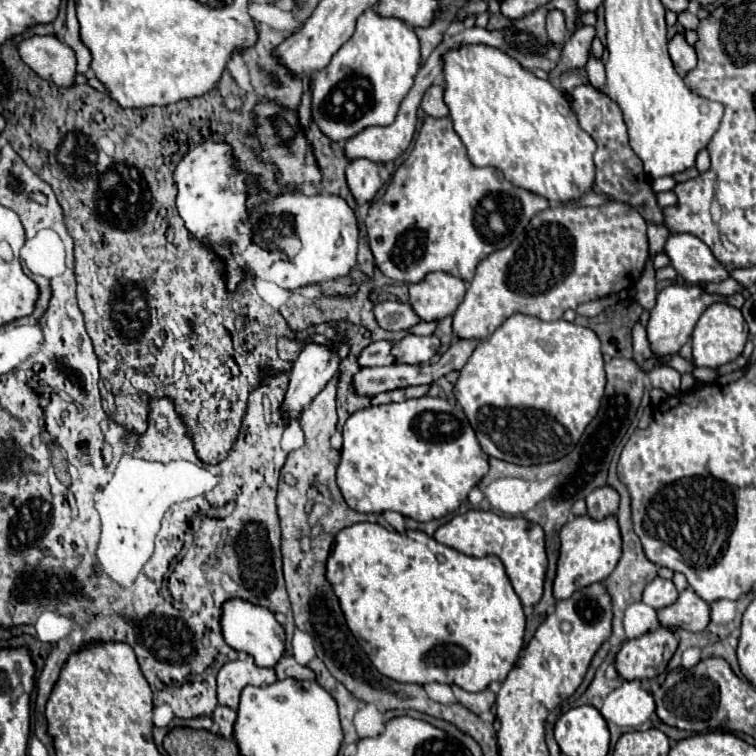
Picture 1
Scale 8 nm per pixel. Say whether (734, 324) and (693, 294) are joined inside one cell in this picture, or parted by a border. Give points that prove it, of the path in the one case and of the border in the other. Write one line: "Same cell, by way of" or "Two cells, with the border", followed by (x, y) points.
Two cells, with the border (691, 340), (698, 319), (712, 303), (726, 302), (736, 309), (741, 309)

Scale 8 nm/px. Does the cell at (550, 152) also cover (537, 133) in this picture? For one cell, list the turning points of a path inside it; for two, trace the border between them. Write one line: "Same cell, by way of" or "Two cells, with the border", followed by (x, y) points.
Same cell, by way of (545, 142)

